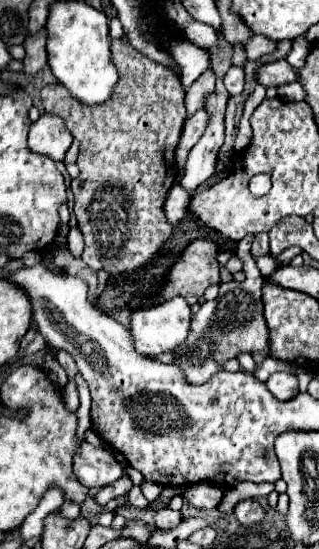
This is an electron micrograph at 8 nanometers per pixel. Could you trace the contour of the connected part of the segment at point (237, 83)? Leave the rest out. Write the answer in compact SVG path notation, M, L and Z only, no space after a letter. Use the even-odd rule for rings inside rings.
M232 66L232 68L226 72L224 86L226 86L226 90L230 92L230 96L242 94L242 90L244 90L244 70Z

